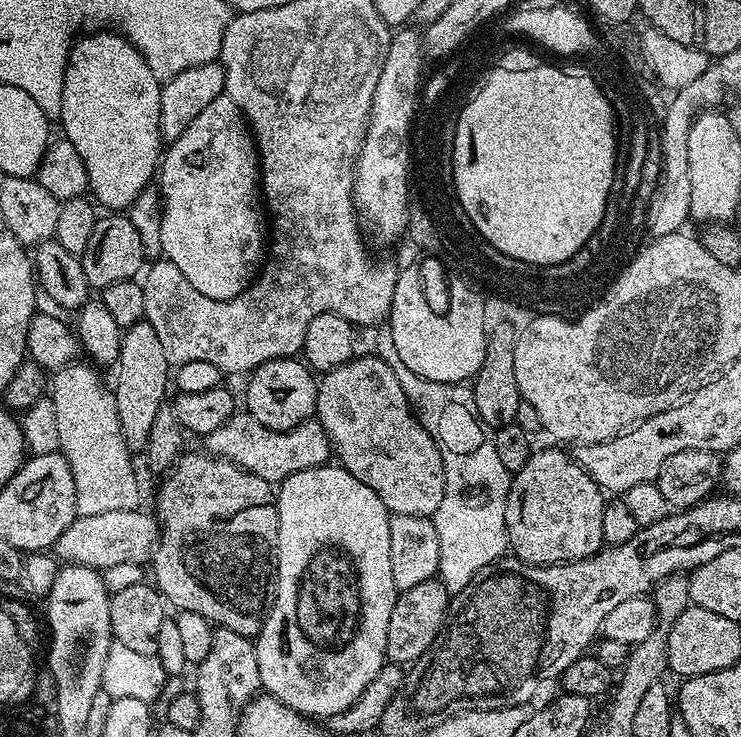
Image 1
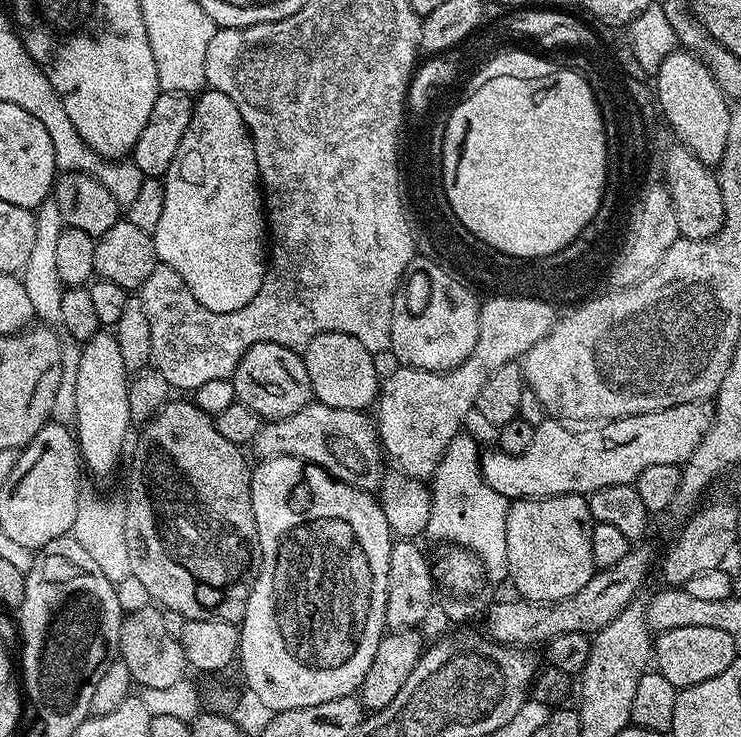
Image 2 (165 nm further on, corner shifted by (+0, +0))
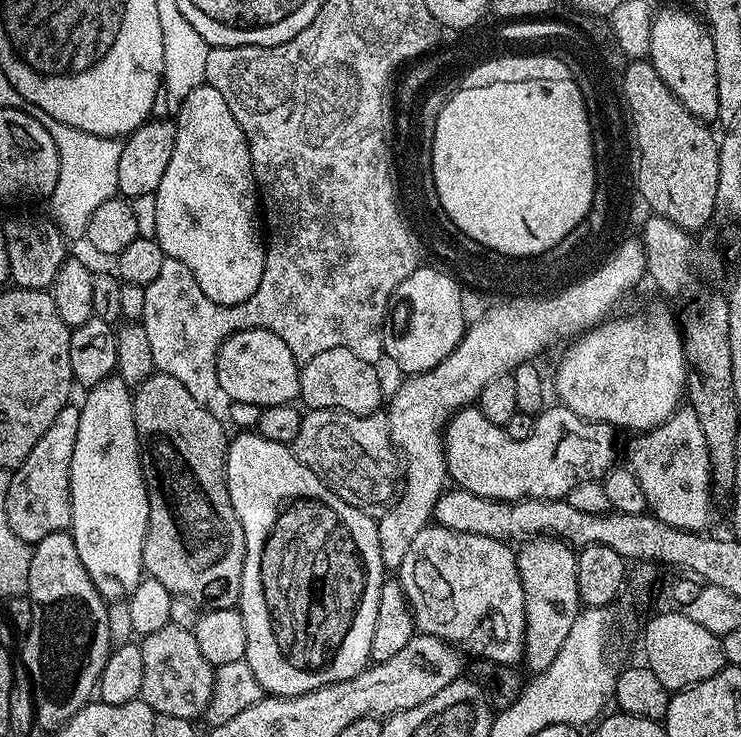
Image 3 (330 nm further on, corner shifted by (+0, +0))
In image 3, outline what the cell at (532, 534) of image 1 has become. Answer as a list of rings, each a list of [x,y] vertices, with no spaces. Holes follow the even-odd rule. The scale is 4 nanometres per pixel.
[[[538,536],[535,540],[530,540],[519,545],[516,552],[516,565],[518,574],[522,578],[522,590],[524,591],[524,601],[526,602],[526,626],[524,627],[524,658],[523,667],[529,668],[532,674],[537,674],[547,669],[554,658],[558,657],[558,652],[565,645],[566,638],[569,637],[570,626],[581,612],[582,605],[578,594],[578,562],[576,561],[577,549],[567,545],[562,540],[557,540],[550,536]]]

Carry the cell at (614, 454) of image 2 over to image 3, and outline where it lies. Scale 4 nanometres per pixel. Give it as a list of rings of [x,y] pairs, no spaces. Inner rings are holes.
[[[563,406],[545,407],[536,417],[534,434],[525,440],[510,438],[501,425],[490,422],[479,407],[461,408],[452,415],[444,429],[445,466],[447,475],[454,478],[459,487],[467,492],[478,494],[491,500],[563,500],[574,490],[574,486],[582,486],[582,482],[591,480],[603,481],[604,476],[617,463],[616,440],[613,429],[606,424],[598,424],[590,420],[577,418],[574,410]]]

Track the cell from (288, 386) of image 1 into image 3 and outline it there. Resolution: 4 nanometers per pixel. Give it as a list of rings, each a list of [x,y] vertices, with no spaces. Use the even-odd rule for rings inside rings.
[[[246,329],[241,332],[233,332],[231,336],[226,337],[222,346],[218,350],[216,359],[216,373],[218,374],[218,389],[229,396],[229,401],[238,403],[254,403],[260,408],[269,408],[279,404],[291,404],[300,395],[300,370],[301,365],[290,354],[290,346],[266,329]]]

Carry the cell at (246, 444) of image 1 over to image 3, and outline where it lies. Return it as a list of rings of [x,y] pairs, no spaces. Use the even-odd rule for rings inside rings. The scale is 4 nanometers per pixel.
[[[313,408],[300,417],[298,438],[290,445],[292,453],[324,483],[338,498],[362,510],[367,516],[382,517],[395,503],[402,484],[402,460],[392,444],[388,417],[377,410],[371,416],[355,416],[333,408]]]

